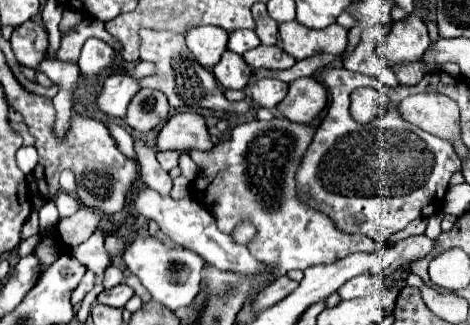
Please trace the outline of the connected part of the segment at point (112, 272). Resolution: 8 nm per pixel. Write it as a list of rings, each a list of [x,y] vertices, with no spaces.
[[[113,265],[108,267],[104,273],[104,280],[103,280],[104,289],[113,288],[114,286],[122,283],[123,279],[124,274],[119,268]]]

